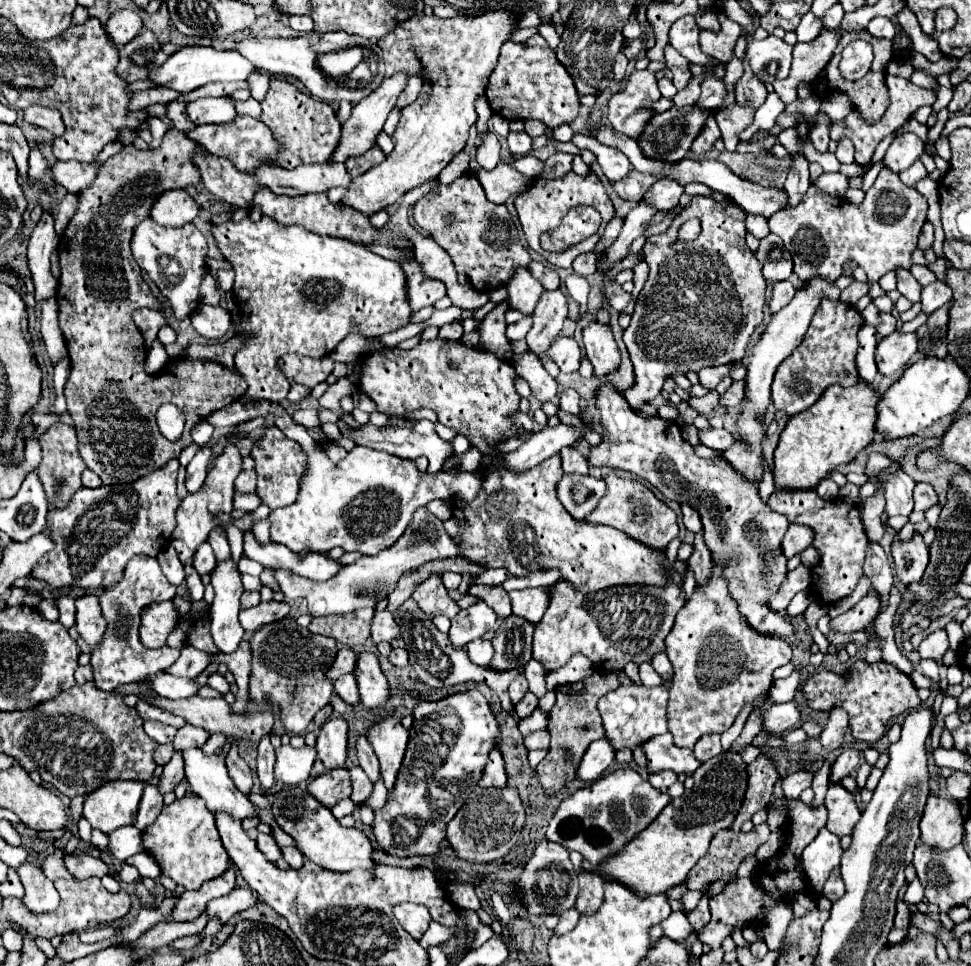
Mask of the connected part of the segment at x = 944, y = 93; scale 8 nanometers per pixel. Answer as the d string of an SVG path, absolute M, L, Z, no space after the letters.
M936 86L934 88L934 92L936 92L936 102L932 104L932 110L934 112L940 112L948 102L950 102L950 98L952 98L952 90L950 88L944 88L944 86Z

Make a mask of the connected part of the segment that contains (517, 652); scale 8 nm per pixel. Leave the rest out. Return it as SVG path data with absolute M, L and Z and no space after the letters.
M516 614L504 618L492 638L496 654L490 668L512 670L526 664L532 658L532 636L534 624L528 624L528 620L522 620Z

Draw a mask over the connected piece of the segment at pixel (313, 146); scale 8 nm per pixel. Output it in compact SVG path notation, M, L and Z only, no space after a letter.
M272 78L270 90L260 106L262 106L260 120L266 126L270 126L276 140L286 146L286 150L280 152L276 166L292 170L292 168L298 168L300 164L324 164L332 158L336 144L340 144L342 124L336 118L336 114L332 112L330 104L302 94L296 86L284 82L280 78Z

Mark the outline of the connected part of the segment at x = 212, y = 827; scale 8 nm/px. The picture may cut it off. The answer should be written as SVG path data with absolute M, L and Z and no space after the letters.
M186 794L164 806L156 822L142 832L142 840L144 850L158 862L162 874L176 884L184 884L186 890L198 890L206 880L220 876L228 868L228 854L224 852L224 844L220 844L214 814L194 794Z

